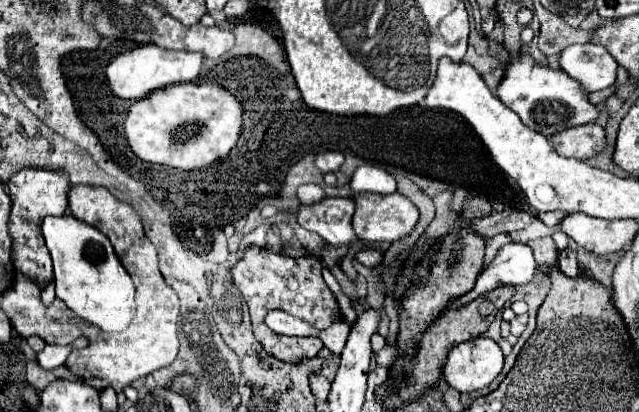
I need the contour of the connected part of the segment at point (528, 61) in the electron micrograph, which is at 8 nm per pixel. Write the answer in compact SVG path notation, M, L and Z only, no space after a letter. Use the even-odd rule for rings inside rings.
M503 49L495 55L499 61L503 61L505 73L497 85L497 97L503 105L507 105L511 111L519 115L519 119L529 127L539 131L545 137L551 137L557 131L593 123L599 115L597 107L593 107L587 101L587 95L577 89L577 81L567 77L563 71L555 71L551 67L539 65L529 53L511 53L509 49Z

